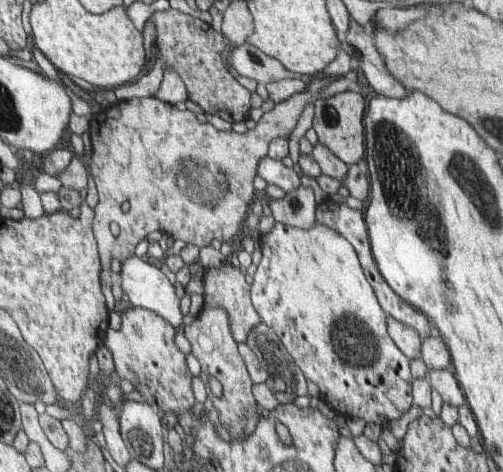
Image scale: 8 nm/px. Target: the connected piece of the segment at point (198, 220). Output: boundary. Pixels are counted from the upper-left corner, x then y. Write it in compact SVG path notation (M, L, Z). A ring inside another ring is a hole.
M340 76L309 77L310 88L275 104L257 123L250 124L246 133L222 131L222 128L215 128L206 120L198 120L195 108L182 110L155 97L135 97L93 115L89 130L93 142L90 167L99 196L95 207L94 233L101 251L102 268L105 268L101 272L102 288L111 310L115 301L110 264L114 260L121 263L128 260L134 255L134 246L147 239L148 234L158 230L175 240L200 248L211 245L214 239L232 243L246 235L252 204L260 199L258 184L254 184L254 180L258 180L258 163L269 154L269 144L279 136L289 138L306 105L318 101L322 88L330 86L338 78Z

